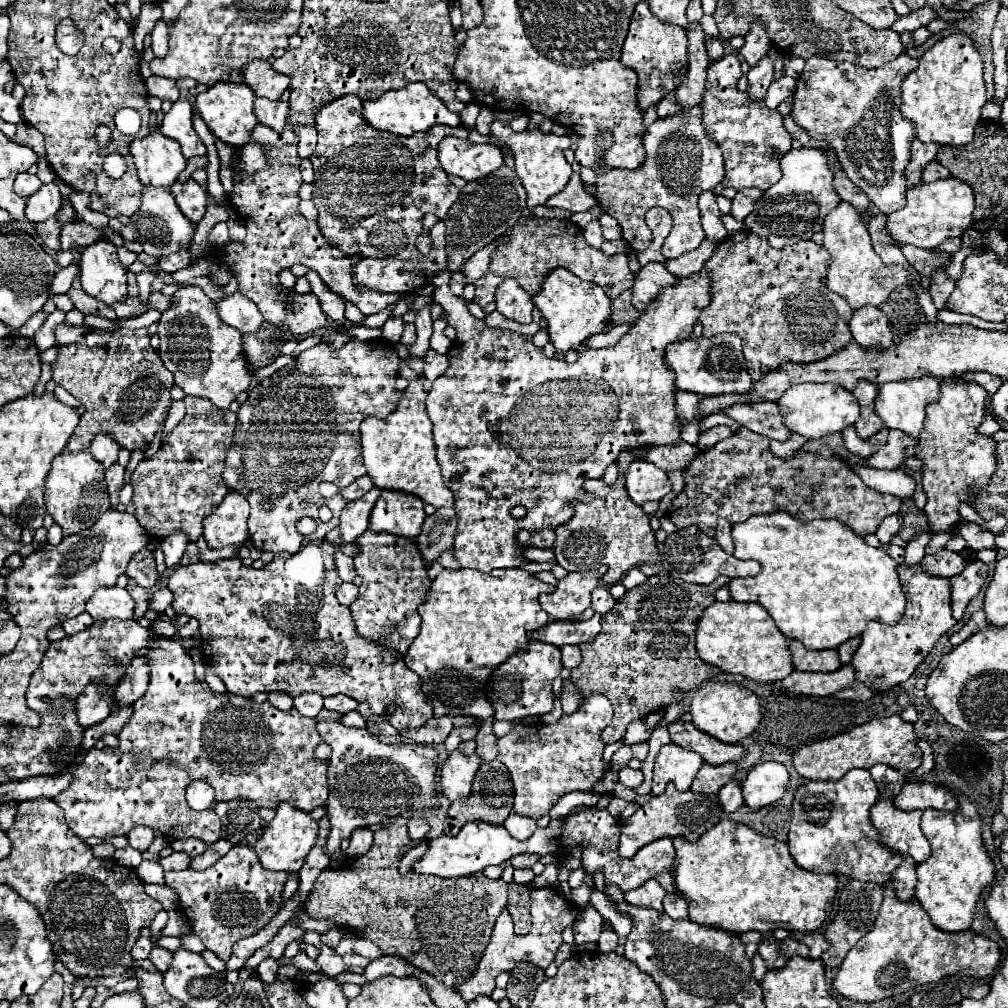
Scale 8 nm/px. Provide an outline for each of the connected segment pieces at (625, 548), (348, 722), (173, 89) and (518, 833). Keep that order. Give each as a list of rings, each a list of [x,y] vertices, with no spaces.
[[[623,450],[619,454],[617,458],[619,480],[615,486],[607,486],[601,478],[585,480],[585,488],[589,492],[595,492],[597,498],[589,504],[575,504],[575,514],[567,522],[567,528],[571,534],[567,534],[565,528],[555,528],[557,532],[557,540],[553,546],[555,560],[567,572],[585,572],[585,570],[595,570],[599,566],[607,566],[608,570],[602,580],[606,586],[611,587],[627,570],[660,560],[657,546],[655,546],[655,534],[649,526],[651,518],[643,512],[641,506],[637,506],[629,498],[625,490],[625,472],[633,460],[635,460],[635,454],[631,450]]]
[[[357,710],[343,714],[339,722],[341,722],[341,724],[345,724],[345,726],[359,726],[359,728],[363,728],[363,726],[365,726],[365,720],[363,720],[363,716],[361,716]]]
[[[149,76],[145,80],[147,90],[151,96],[157,96],[161,100],[177,100],[179,98],[179,88],[177,82],[171,78],[161,78],[161,76]]]
[[[511,812],[503,826],[505,826],[505,828],[509,830],[509,834],[513,834],[517,840],[525,840],[525,838],[529,838],[529,834],[533,834],[533,832],[537,830],[537,820]]]

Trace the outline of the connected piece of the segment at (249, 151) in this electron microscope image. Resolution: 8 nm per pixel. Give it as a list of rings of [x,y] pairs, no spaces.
[[[247,142],[241,148],[237,148],[237,154],[233,154],[230,167],[231,172],[243,174],[243,176],[253,176],[267,168],[267,154],[259,142]]]

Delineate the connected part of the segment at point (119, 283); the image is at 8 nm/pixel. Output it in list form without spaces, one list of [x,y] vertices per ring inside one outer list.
[[[101,238],[101,240],[83,248],[83,252],[81,252],[81,276],[79,278],[81,278],[83,290],[87,294],[99,298],[107,306],[111,306],[113,302],[119,302],[127,296],[127,270],[119,262],[117,248],[111,240]]]

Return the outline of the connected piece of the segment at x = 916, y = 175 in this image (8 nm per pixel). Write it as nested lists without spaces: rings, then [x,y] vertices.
[[[913,140],[911,142],[911,160],[907,164],[907,186],[917,186],[921,182],[921,170],[925,168],[927,162],[935,160],[937,154],[937,144],[933,142],[921,142]]]

